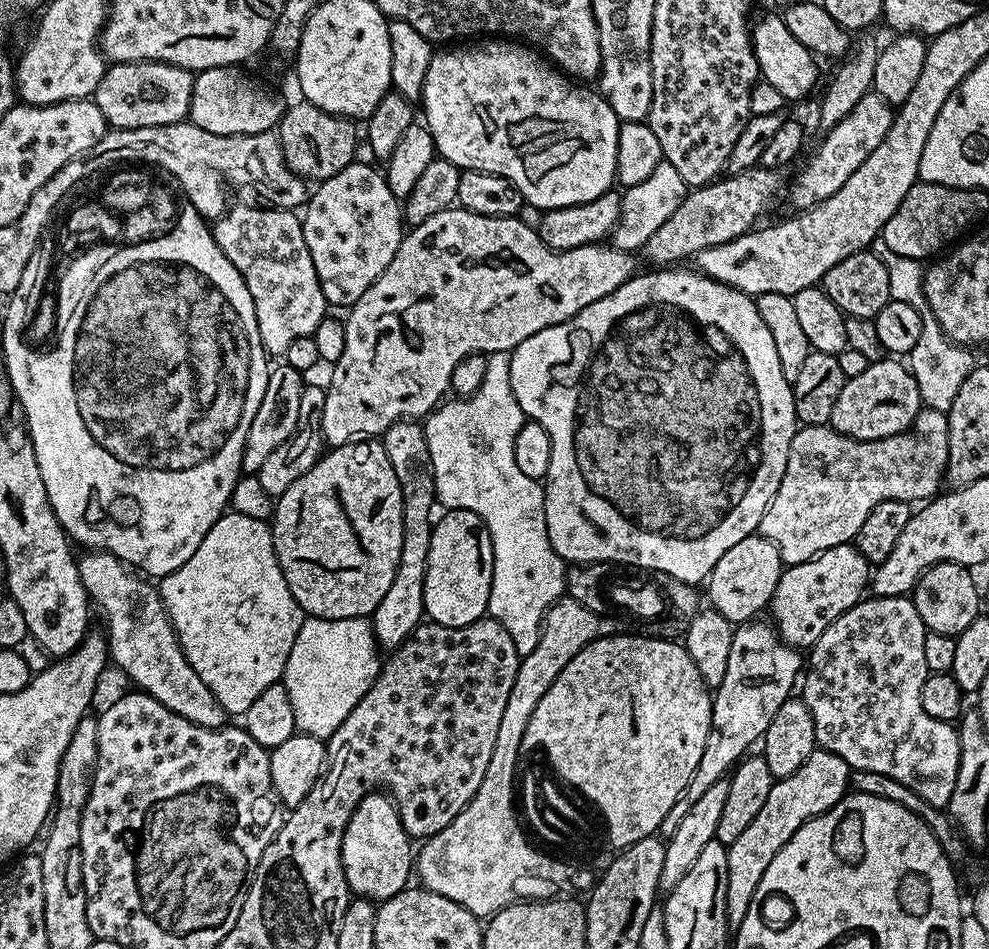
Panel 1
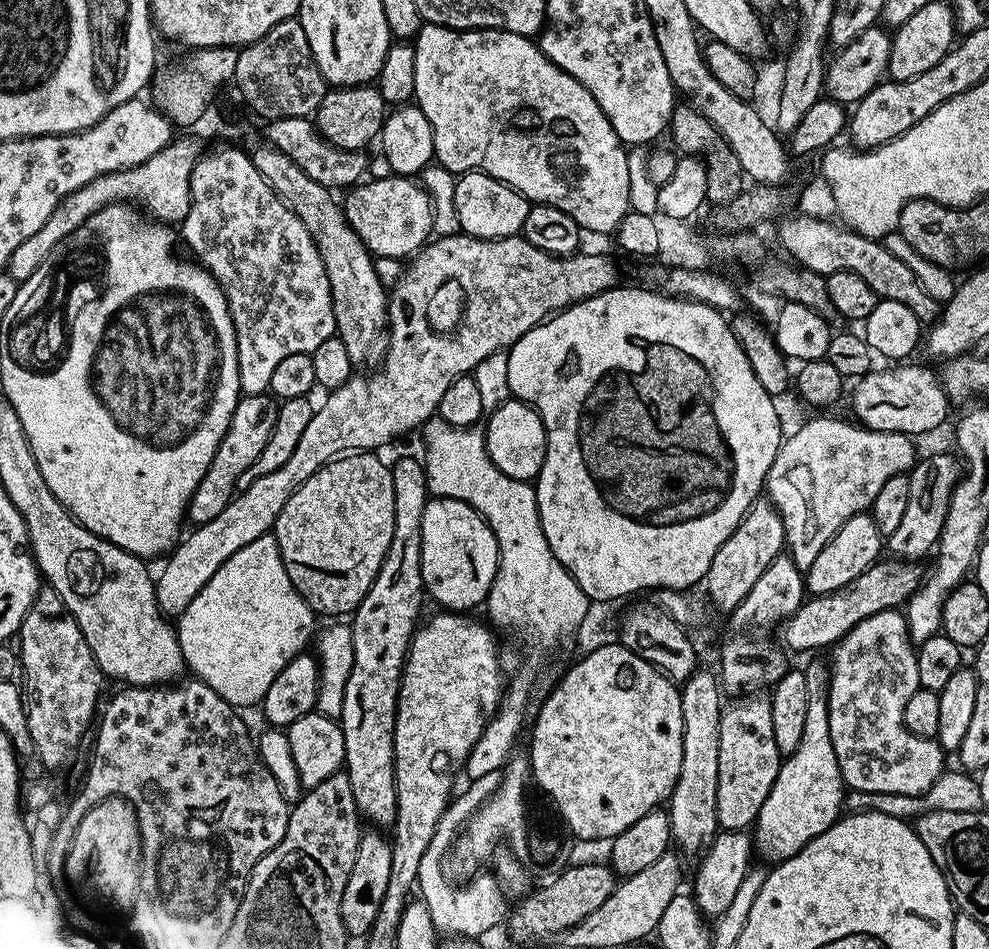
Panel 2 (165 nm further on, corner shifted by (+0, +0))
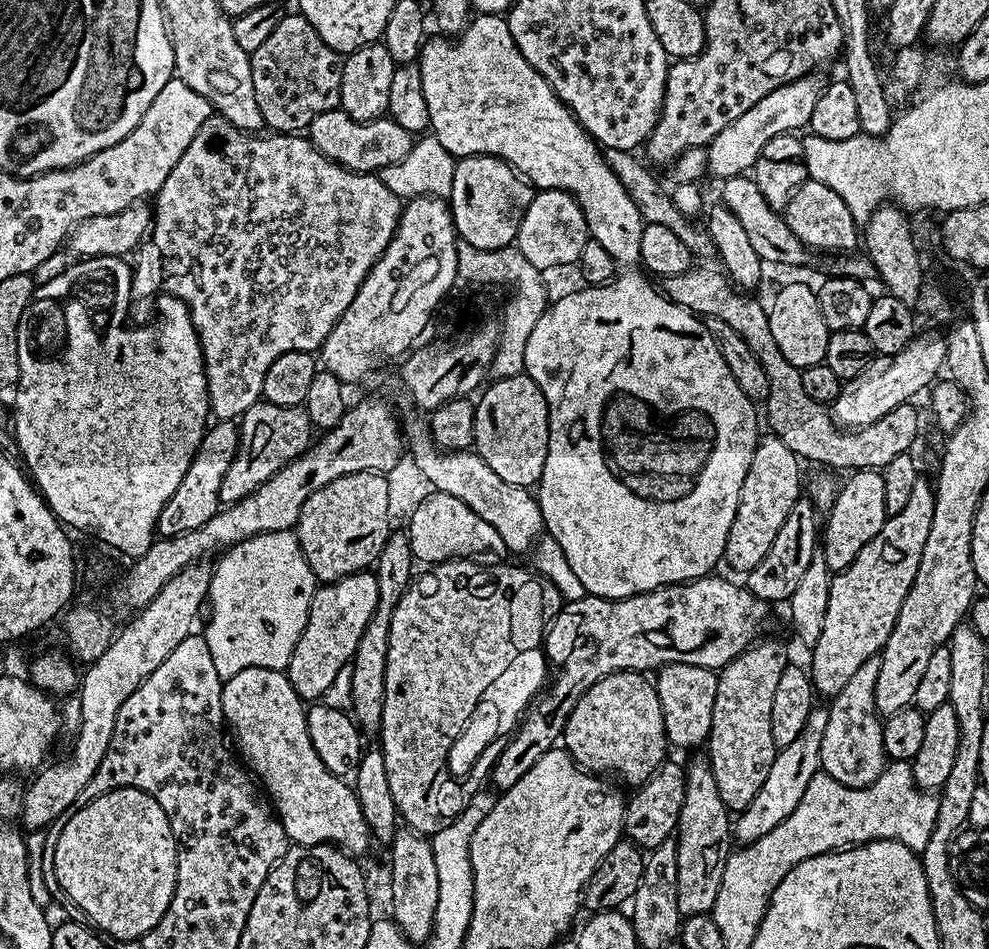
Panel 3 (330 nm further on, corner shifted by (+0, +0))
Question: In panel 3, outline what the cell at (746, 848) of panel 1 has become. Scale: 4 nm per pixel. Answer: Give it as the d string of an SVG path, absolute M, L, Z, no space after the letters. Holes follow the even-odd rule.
M931 479L914 482L910 502L906 502L904 509L884 521L882 530L858 550L858 558L854 558L852 565L833 575L822 634L818 634L810 648L812 686L819 695L821 692L828 698L835 698L842 686L858 674L858 666L884 649L890 630L894 630L898 610L902 610L902 602L914 582L914 574L918 574L922 550L930 535L930 522L934 522L935 501L936 489Z

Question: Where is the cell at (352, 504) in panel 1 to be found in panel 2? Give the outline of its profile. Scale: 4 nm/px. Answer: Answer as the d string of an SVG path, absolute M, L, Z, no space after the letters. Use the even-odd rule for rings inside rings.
M357 450L328 461L290 494L290 502L278 514L274 535L286 574L290 574L290 582L304 596L313 613L329 612L332 618L343 617L340 616L343 612L355 613L370 586L374 586L378 570L390 550L394 538L394 478L391 467L376 456L379 455L368 450Z

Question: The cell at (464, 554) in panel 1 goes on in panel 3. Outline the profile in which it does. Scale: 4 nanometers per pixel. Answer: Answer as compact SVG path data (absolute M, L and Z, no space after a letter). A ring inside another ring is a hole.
M432 491L424 502L407 517L406 531L410 550L417 561L424 566L441 564L444 560L469 558L475 552L505 551L502 538L498 538L498 530L490 526L490 522L482 522L466 502L458 502L458 498L450 498L450 494Z

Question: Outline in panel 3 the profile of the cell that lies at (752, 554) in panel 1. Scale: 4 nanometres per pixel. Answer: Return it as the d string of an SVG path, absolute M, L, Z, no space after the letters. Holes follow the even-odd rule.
M771 434L761 435L754 450L754 458L750 458L750 470L742 482L738 510L726 538L725 565L729 564L740 574L747 574L754 570L754 566L758 566L758 562L762 562L762 558L766 558L770 546L774 546L778 530L782 530L782 522L786 522L794 502L802 498L800 467L800 457L790 450L790 446L786 446L786 442Z

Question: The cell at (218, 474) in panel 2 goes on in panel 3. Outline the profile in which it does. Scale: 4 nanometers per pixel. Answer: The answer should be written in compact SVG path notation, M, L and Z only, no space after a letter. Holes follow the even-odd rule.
M216 420L205 431L202 442L190 462L190 470L186 470L182 482L178 482L178 490L170 494L170 502L166 502L166 506L162 506L162 514L158 514L156 530L161 537L178 536L182 532L198 530L198 526L206 526L206 522L210 522L210 518L214 518L214 514L220 511L222 477L226 475L230 462L234 462L239 441L239 427L231 420Z

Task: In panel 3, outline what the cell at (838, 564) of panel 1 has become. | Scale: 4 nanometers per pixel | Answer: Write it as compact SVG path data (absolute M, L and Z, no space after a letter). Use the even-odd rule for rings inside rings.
M856 470L835 493L831 508L827 509L822 524L822 551L828 571L835 574L848 568L858 558L858 550L882 530L889 514L886 510L886 497L882 490L882 475L876 470Z

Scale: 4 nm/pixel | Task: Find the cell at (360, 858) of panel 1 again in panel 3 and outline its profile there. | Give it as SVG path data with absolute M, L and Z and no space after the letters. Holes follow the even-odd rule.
M393 531L380 552L380 559L374 565L378 578L378 606L370 618L370 626L362 634L362 642L358 642L358 650L352 656L352 706L351 715L357 725L365 733L379 733L382 722L382 706L386 690L386 654L390 646L390 618L394 614L394 606L406 594L409 584L414 579L414 557L410 550L407 531Z

